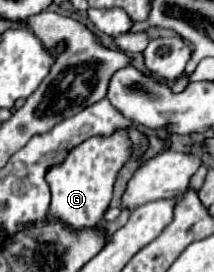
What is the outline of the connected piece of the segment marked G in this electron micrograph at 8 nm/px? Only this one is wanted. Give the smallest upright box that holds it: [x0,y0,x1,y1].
[46,130,132,230]

